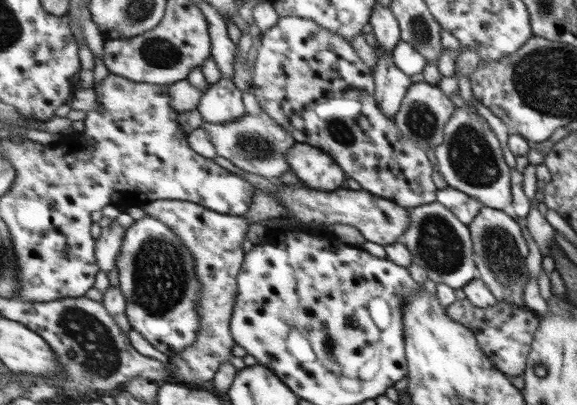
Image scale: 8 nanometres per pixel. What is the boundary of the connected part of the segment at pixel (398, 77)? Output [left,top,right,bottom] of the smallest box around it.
[373,47,412,117]

